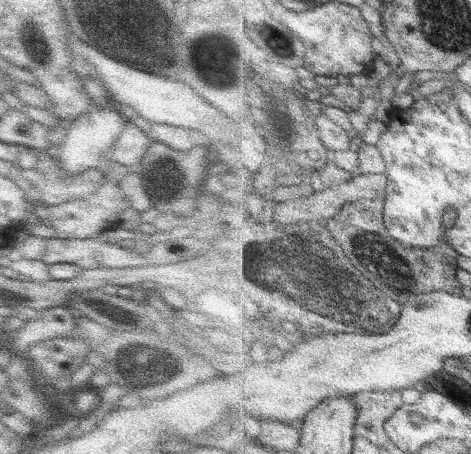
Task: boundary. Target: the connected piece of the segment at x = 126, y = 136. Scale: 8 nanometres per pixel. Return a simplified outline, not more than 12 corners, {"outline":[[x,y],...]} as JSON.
{"outline":[[125,116],[113,162],[126,170],[142,163],[151,138]]}

